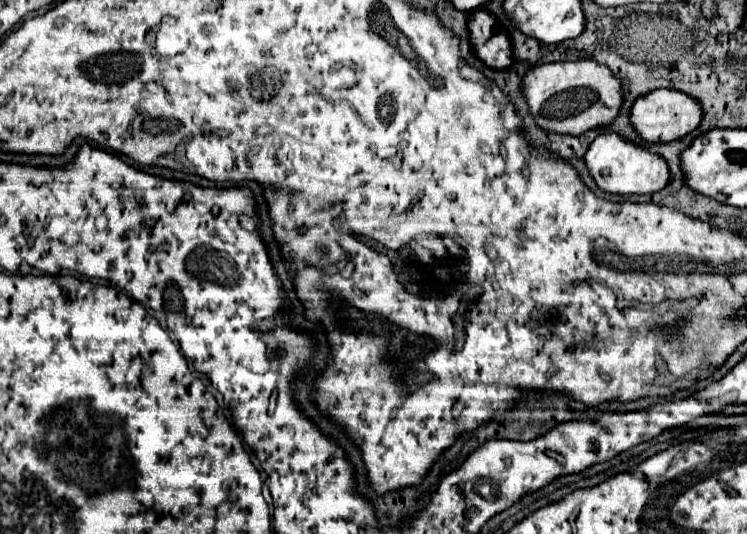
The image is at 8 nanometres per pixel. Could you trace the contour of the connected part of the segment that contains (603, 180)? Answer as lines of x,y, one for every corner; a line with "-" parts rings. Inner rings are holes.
614,133
598,135
590,149
584,155
586,167
596,181
596,185
612,195
646,195
656,193
668,183
668,167
666,161
660,159
654,153
648,153
646,149
640,149
632,143
626,143

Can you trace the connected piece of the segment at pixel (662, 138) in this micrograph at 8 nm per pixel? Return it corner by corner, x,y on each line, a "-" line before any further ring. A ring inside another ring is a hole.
654,89
648,95
638,97
628,113
630,125
634,127
634,131
642,137
642,141
646,143
666,143
666,141
674,141
684,137
686,133
690,133
692,129
698,127
700,119
702,119
702,109
696,103
696,99
674,91
674,89

